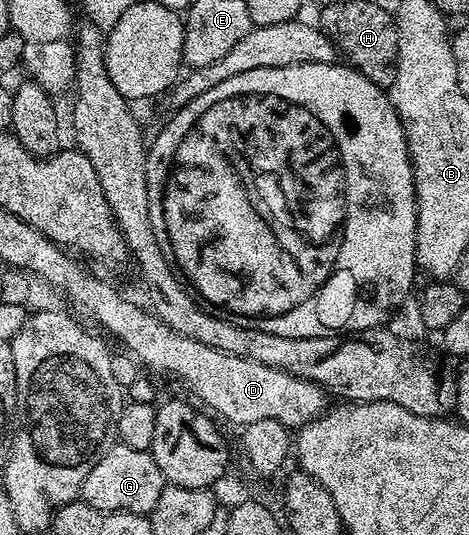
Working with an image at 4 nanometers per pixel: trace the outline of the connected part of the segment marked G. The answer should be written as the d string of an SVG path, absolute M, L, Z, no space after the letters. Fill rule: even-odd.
M117 445L105 453L102 461L90 469L90 473L86 473L86 481L82 481L80 486L79 498L94 509L129 511L135 515L149 516L165 485L162 469L158 469L151 451Z

